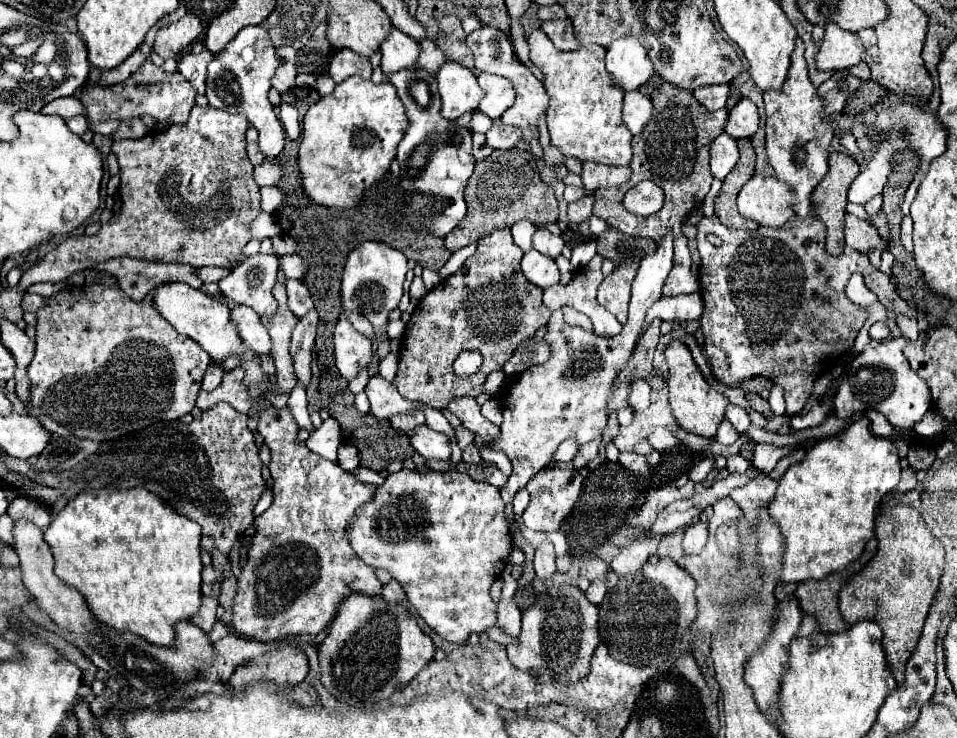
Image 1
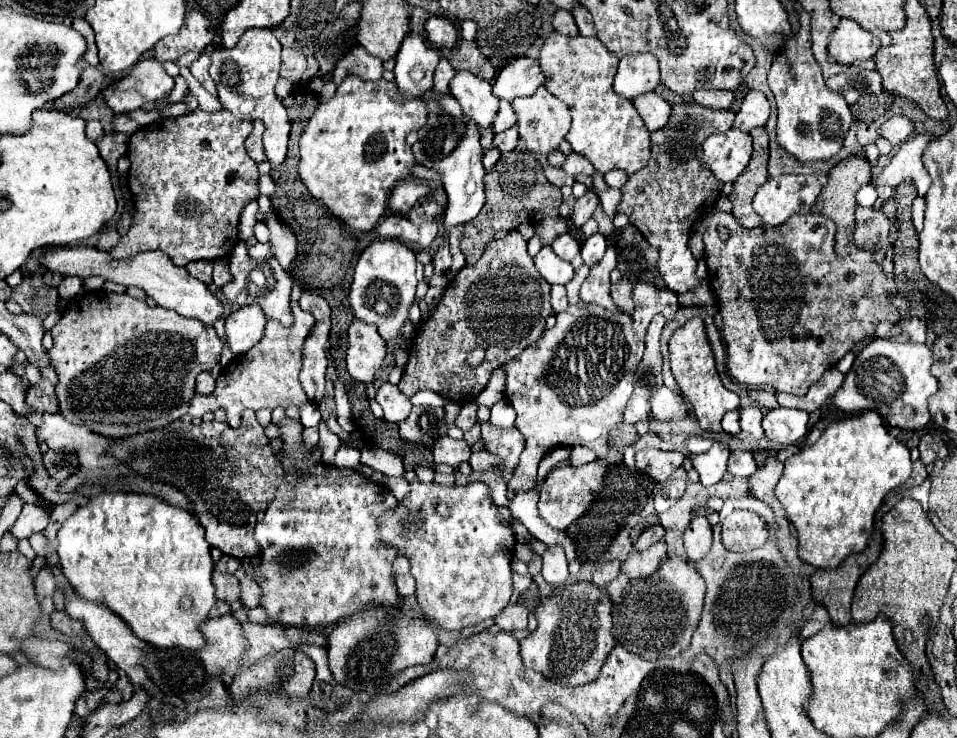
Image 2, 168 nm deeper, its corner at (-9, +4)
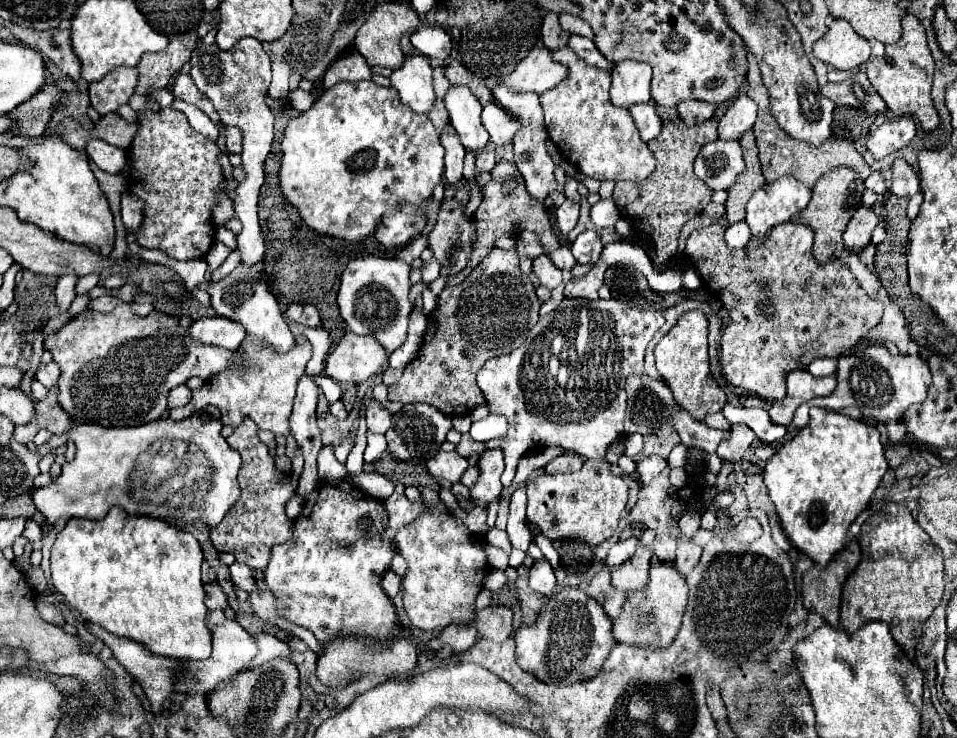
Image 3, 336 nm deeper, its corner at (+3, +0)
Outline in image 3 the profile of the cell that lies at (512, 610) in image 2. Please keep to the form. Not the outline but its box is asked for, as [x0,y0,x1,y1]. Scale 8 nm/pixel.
[472,606,514,642]

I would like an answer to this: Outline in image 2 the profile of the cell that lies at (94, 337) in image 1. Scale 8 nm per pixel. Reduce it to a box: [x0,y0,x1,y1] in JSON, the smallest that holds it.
[48,290,224,440]

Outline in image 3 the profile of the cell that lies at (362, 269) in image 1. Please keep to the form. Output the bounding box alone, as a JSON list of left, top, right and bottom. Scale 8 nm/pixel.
[338,254,412,354]

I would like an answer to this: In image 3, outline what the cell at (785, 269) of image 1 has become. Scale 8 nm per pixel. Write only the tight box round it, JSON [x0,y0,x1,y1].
[686,222,882,400]

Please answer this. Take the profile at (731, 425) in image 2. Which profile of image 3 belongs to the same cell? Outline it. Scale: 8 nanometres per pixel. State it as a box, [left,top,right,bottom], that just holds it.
[704,412,730,430]

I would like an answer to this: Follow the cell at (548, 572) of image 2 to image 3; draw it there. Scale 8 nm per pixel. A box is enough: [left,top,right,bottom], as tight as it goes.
[530,558,556,596]

